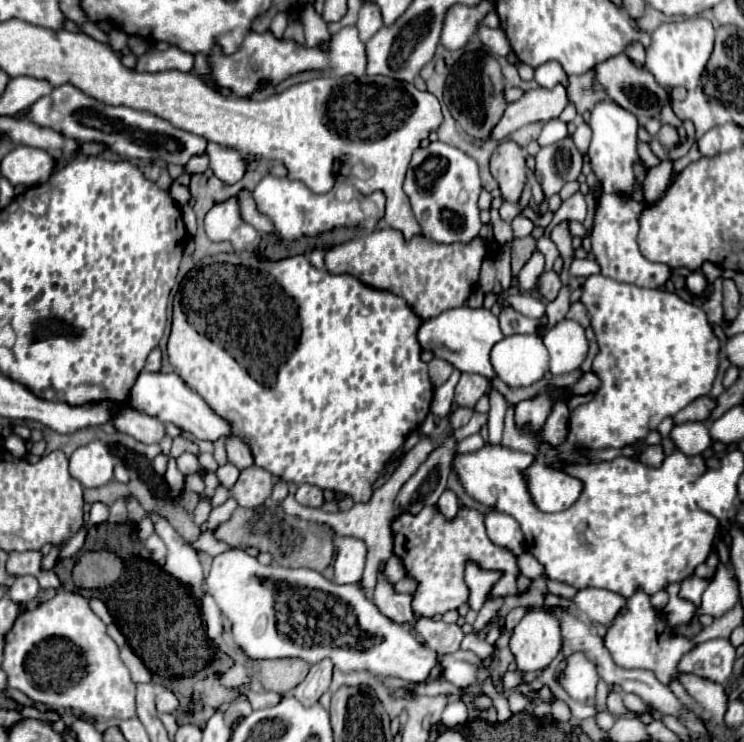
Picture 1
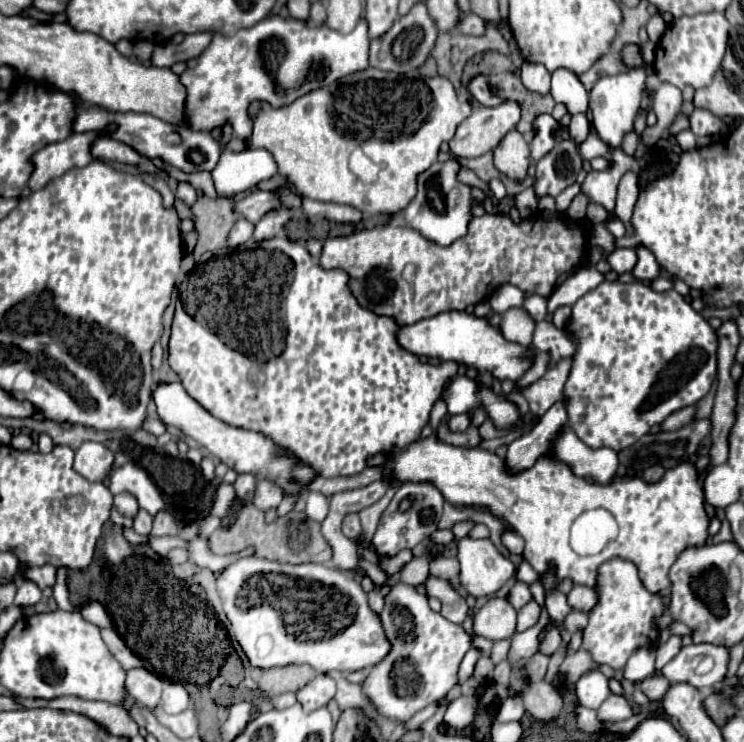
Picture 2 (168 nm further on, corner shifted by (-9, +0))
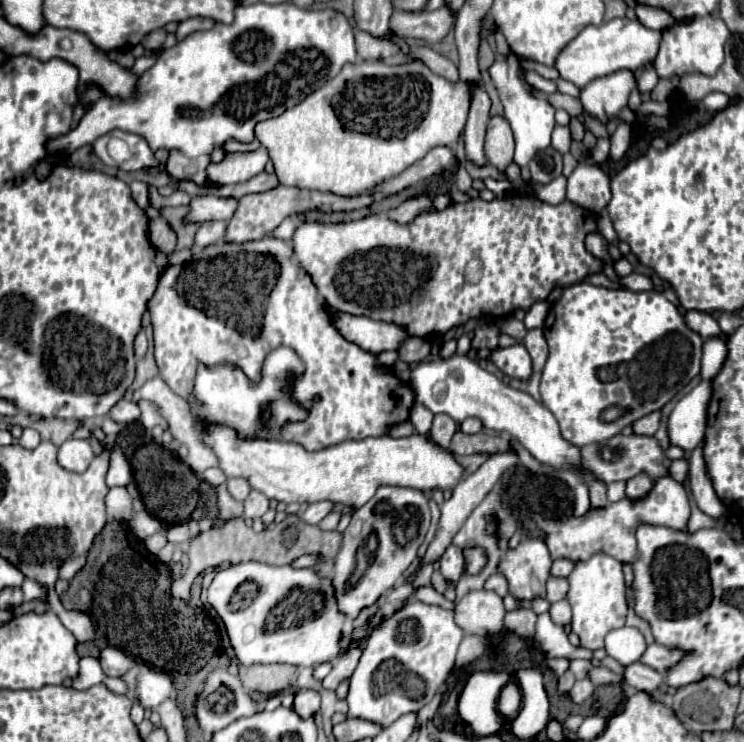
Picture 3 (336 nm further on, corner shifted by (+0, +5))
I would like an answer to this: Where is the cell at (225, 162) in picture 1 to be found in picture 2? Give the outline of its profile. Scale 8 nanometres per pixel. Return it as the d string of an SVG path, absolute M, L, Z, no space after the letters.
M265 149L223 150L211 176L217 194L235 196L253 188L257 182L271 178L276 172L275 162L269 161L269 152Z

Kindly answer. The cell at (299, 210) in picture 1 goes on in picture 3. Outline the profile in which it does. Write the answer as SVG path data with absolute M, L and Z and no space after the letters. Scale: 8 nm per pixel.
M192 197L188 221L210 221L210 219L232 219L238 207L238 199L224 199L224 197Z

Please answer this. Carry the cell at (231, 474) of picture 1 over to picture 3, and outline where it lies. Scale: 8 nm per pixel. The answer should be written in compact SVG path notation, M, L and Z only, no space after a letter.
M234 477L234 479L228 479L228 491L230 491L230 495L234 499L244 501L248 497L248 493L250 493L250 485L242 477Z

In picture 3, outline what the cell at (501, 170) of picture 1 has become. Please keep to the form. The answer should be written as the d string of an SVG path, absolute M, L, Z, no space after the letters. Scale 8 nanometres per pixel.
M492 117L486 129L484 143L486 159L500 171L504 171L514 159L514 137L508 121L504 117Z

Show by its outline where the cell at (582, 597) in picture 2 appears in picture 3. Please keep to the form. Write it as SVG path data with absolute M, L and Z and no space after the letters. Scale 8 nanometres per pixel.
M550 577L548 579L548 595L546 599L550 603L556 603L560 599L566 599L568 595L568 581L564 577Z

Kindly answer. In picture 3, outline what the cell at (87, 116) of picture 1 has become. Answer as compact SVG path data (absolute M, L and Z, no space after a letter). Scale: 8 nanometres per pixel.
M170 149L168 159L166 159L166 171L174 179L192 179L196 183L206 183L204 155L200 155L196 159L190 159L184 153L180 153L178 149Z

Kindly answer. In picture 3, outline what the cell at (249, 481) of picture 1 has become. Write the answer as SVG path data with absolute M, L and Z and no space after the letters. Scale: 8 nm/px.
M254 489L244 501L244 517L250 517L250 519L262 517L268 511L268 507L270 507L268 497L264 497L264 493Z

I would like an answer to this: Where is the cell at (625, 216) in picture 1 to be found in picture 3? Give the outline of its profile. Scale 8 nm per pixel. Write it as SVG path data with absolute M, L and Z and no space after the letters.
M616 71L598 77L580 89L580 103L590 117L598 119L600 123L608 123L626 107L628 95L634 87L636 77L632 71Z

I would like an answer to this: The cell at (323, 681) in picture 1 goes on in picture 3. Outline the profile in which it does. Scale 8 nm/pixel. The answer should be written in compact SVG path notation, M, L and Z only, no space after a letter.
M300 689L294 695L294 711L300 717L310 717L320 709L320 693L314 689Z

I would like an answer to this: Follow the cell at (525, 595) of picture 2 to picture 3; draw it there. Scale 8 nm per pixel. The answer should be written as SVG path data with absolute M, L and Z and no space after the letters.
M496 573L496 575L492 575L492 577L486 581L484 589L492 589L492 591L496 591L500 597L506 597L506 595L508 595L508 581L506 581L506 577L504 577L502 573Z

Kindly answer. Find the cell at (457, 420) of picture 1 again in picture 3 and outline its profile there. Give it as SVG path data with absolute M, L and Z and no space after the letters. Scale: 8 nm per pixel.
M434 415L434 423L432 423L432 429L430 429L430 437L438 445L448 447L456 429L458 429L458 425L454 423L452 417L448 417L448 415Z

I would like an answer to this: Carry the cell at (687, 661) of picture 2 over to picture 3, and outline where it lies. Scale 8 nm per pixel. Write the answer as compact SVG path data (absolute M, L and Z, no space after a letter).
M652 643L652 645L648 645L648 649L640 661L646 663L648 667L660 671L660 673L666 673L674 665L678 665L680 657L684 657L684 655L686 655L686 651L682 651L682 649L670 649L670 647L664 647L660 643Z

